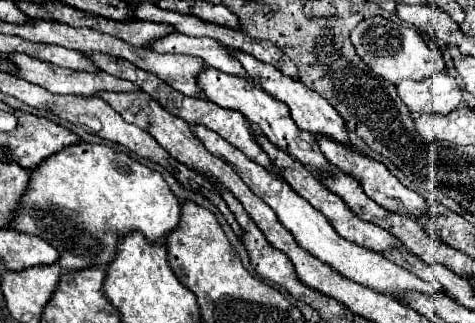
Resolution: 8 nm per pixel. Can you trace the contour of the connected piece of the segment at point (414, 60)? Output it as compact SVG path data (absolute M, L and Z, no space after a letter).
M370 17L358 23L358 27L350 33L352 45L356 53L366 61L366 65L380 77L392 81L398 85L404 79L422 81L426 77L432 77L444 69L444 59L440 51L430 51L428 45L422 41L422 37L406 25L388 21L384 17Z

